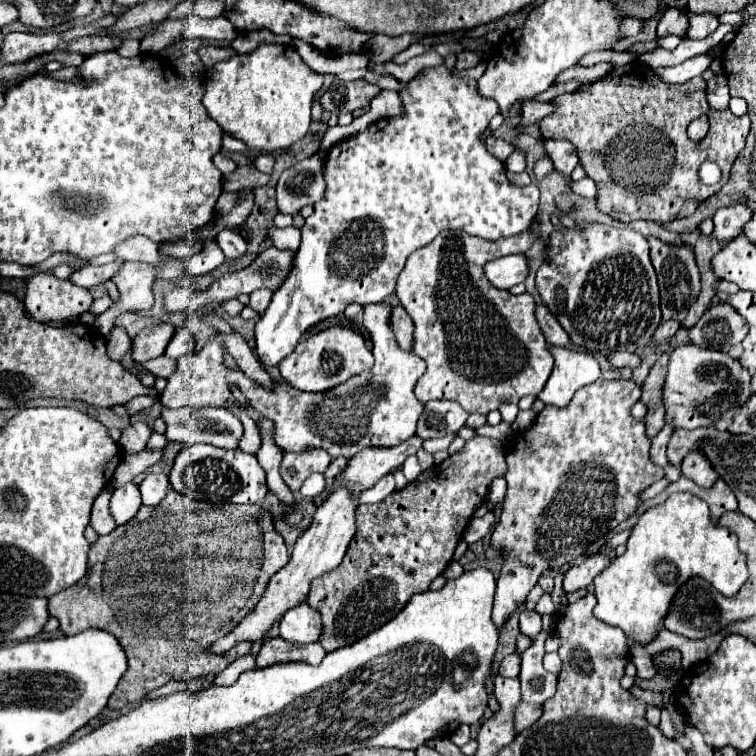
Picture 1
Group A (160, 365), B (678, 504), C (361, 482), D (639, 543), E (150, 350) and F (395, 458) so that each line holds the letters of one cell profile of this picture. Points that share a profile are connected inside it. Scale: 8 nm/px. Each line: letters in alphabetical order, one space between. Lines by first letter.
A
B D
C F
E

